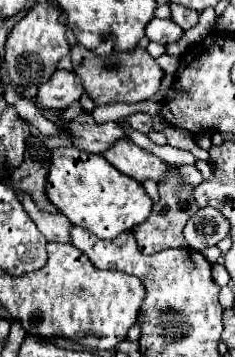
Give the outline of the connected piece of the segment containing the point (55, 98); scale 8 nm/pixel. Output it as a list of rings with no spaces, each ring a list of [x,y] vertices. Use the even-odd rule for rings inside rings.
[[[57,70],[45,84],[39,86],[37,98],[45,108],[67,108],[79,100],[83,84],[73,70]]]

